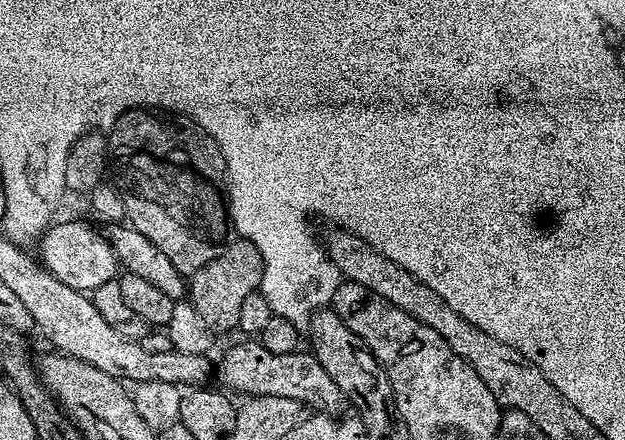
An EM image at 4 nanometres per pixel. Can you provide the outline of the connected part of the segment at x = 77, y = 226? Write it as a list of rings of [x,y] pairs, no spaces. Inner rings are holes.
[[[57,223],[47,227],[41,236],[41,266],[60,281],[64,281],[68,289],[76,289],[83,293],[93,293],[100,285],[116,278],[120,264],[109,238],[103,232],[101,235],[96,228],[89,227],[86,223]]]

